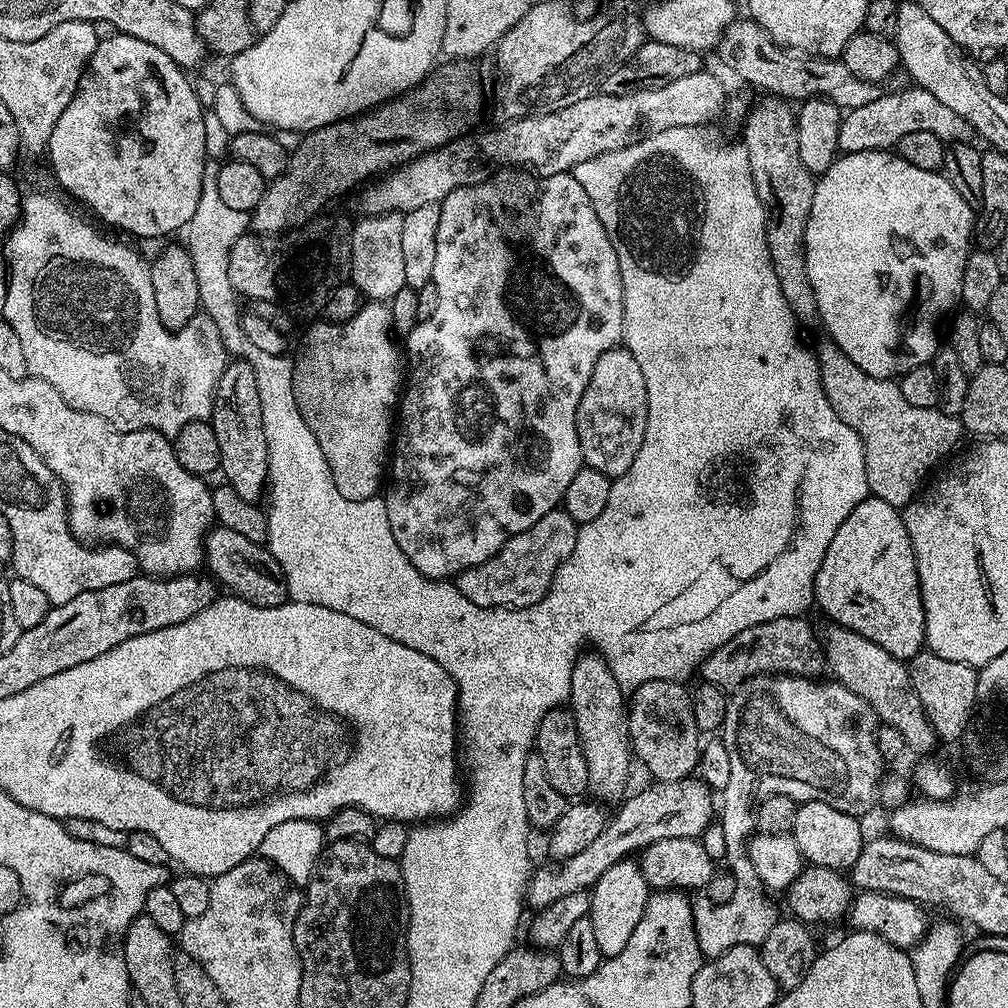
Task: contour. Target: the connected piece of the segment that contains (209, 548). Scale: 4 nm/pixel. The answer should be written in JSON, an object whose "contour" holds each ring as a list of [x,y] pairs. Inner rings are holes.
{"contour":[[[216,526],[204,538],[204,564],[217,585],[225,584],[231,595],[263,608],[276,608],[288,600],[288,587],[278,562],[264,544],[250,542],[234,530]]]}

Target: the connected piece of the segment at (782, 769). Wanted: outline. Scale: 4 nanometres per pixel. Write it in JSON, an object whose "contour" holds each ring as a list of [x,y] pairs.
{"contour":[[[765,674],[762,676],[754,676],[751,680],[745,680],[731,693],[730,699],[727,701],[727,712],[722,727],[722,739],[724,744],[730,750],[730,782],[726,782],[726,786],[722,790],[724,796],[724,805],[718,808],[718,824],[720,820],[720,828],[724,832],[732,832],[732,868],[730,874],[736,879],[736,889],[734,890],[734,898],[725,904],[716,904],[706,894],[700,894],[695,897],[694,908],[698,913],[701,921],[708,920],[713,916],[714,919],[729,920],[732,923],[732,933],[728,936],[728,941],[722,944],[723,950],[734,950],[734,946],[746,946],[747,944],[759,946],[763,944],[766,934],[770,934],[770,930],[776,925],[778,919],[777,913],[774,914],[768,909],[768,896],[764,883],[760,880],[758,874],[754,872],[754,862],[750,862],[746,851],[746,838],[751,837],[757,831],[756,827],[756,810],[760,806],[760,801],[770,798],[771,796],[785,796],[797,802],[809,800],[810,802],[826,802],[830,806],[834,806],[834,810],[842,810],[846,814],[857,818],[864,818],[864,815],[871,810],[880,800],[880,781],[886,775],[886,762],[882,758],[882,754],[878,750],[878,742],[876,741],[876,733],[878,731],[878,717],[876,711],[865,702],[858,694],[854,694],[846,686],[829,682],[829,684],[815,684],[815,679],[799,674]]]}

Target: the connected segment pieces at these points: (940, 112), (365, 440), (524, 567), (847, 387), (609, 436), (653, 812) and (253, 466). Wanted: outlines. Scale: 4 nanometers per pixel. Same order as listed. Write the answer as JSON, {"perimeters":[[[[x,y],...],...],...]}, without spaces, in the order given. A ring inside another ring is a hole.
{"perimeters":[[[[905,86],[899,90],[888,90],[885,96],[884,93],[877,94],[874,102],[851,109],[840,122],[839,151],[845,153],[892,150],[905,134],[910,134],[914,130],[938,134],[938,138],[942,138],[948,144],[963,144],[971,141],[974,136],[970,122],[961,115],[954,114],[950,106],[938,102],[938,98],[930,94],[930,90]]],[[[368,302],[364,307],[358,310],[358,314],[354,314],[354,318],[350,318],[345,324],[329,324],[327,322],[319,322],[308,332],[308,337],[304,340],[304,349],[300,352],[300,357],[295,357],[294,371],[292,374],[292,389],[296,392],[296,401],[300,407],[302,418],[306,418],[306,422],[310,426],[310,430],[314,434],[314,438],[318,438],[318,442],[322,446],[322,454],[326,458],[326,462],[332,471],[332,484],[338,486],[338,490],[348,500],[363,500],[365,502],[373,499],[377,495],[376,492],[380,488],[380,479],[385,479],[386,465],[390,460],[390,445],[394,440],[394,421],[398,416],[398,401],[402,395],[402,352],[396,349],[397,341],[394,339],[392,330],[392,315],[388,312],[388,304],[384,302]]],[[[566,511],[546,514],[530,530],[514,534],[485,564],[471,568],[455,577],[454,583],[474,606],[483,608],[529,608],[541,600],[552,587],[556,572],[574,550],[578,538],[577,522]]],[[[824,342],[820,352],[818,348],[818,359],[820,384],[830,406],[834,406],[838,418],[854,429],[864,442],[869,493],[882,498],[882,502],[890,502],[890,506],[904,509],[921,491],[924,475],[959,446],[960,417],[946,414],[937,407],[910,406],[910,402],[902,398],[902,390],[895,379],[879,380],[858,370],[836,344]]],[[[623,346],[606,350],[606,354],[594,362],[594,374],[590,374],[582,402],[578,402],[576,429],[583,463],[609,478],[626,474],[634,458],[638,458],[638,450],[642,450],[647,425],[646,378],[642,378],[638,358]]],[[[699,778],[665,780],[663,782],[652,782],[649,785],[649,788],[644,788],[641,792],[634,793],[635,791],[633,791],[615,809],[615,812],[617,811],[616,817],[613,820],[611,817],[605,823],[602,834],[598,834],[598,838],[594,838],[594,842],[590,842],[590,846],[586,846],[586,850],[580,850],[578,854],[574,854],[571,858],[561,862],[548,862],[545,868],[537,867],[533,871],[528,882],[528,895],[526,897],[526,904],[529,909],[539,910],[550,906],[552,902],[558,902],[558,898],[566,898],[566,894],[590,890],[596,885],[598,878],[602,878],[602,874],[606,874],[606,870],[610,870],[610,866],[614,866],[619,860],[629,859],[630,854],[639,853],[646,846],[658,842],[662,838],[690,838],[695,840],[703,837],[702,834],[707,830],[708,823],[711,820],[713,823],[714,820],[713,789],[709,788]]],[[[236,358],[225,363],[224,371],[216,383],[210,423],[218,438],[223,479],[234,490],[238,490],[241,498],[259,501],[268,486],[268,447],[266,434],[262,431],[262,402],[258,402],[258,382],[254,382],[254,370],[244,360]]]]}

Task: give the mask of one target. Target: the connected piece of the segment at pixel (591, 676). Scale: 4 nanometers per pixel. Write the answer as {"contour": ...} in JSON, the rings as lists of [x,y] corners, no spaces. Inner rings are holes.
{"contour":[[[595,650],[585,651],[572,669],[570,711],[576,720],[581,750],[589,767],[587,791],[605,805],[619,805],[629,791],[634,753],[628,733],[628,706],[625,689],[618,686],[618,678],[614,678],[603,656]]]}

